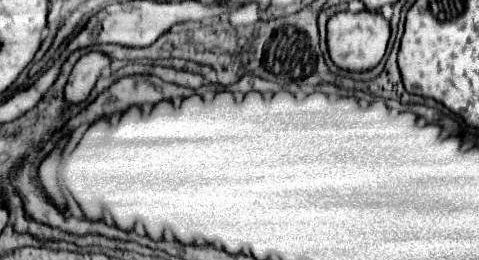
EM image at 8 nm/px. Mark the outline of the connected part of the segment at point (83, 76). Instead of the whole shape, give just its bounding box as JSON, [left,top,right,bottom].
[64,52,110,106]

